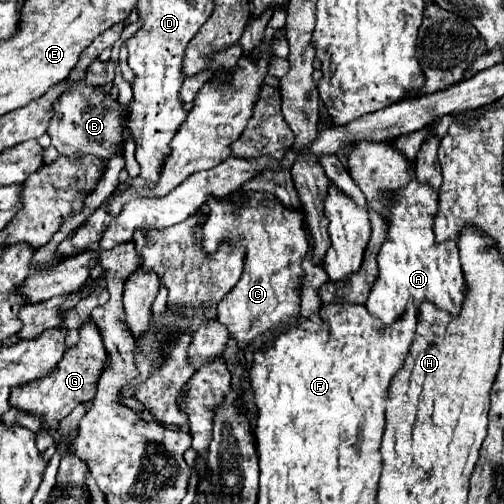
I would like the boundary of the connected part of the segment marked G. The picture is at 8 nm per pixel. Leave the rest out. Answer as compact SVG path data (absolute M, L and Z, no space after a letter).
M89 322L81 328L79 344L65 352L61 364L57 364L57 368L49 376L45 376L37 382L25 384L21 388L13 388L13 392L9 396L9 404L23 412L37 414L43 422L41 430L37 432L37 449L41 454L43 448L49 448L51 444L55 444L53 432L55 432L55 426L59 424L59 420L65 416L65 406L77 406L77 402L89 402L95 396L95 384L97 384L97 378L101 376L105 360L107 360L107 354L105 354L99 330L93 328L93 324Z

